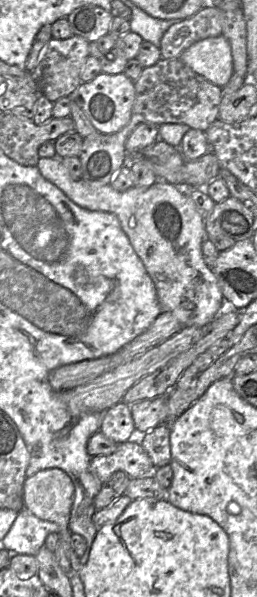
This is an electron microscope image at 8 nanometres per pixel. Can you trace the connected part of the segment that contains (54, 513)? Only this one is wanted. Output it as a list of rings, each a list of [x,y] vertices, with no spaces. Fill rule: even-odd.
[[[59,468],[44,469],[24,483],[24,507],[41,520],[68,529],[75,487],[69,475]]]

